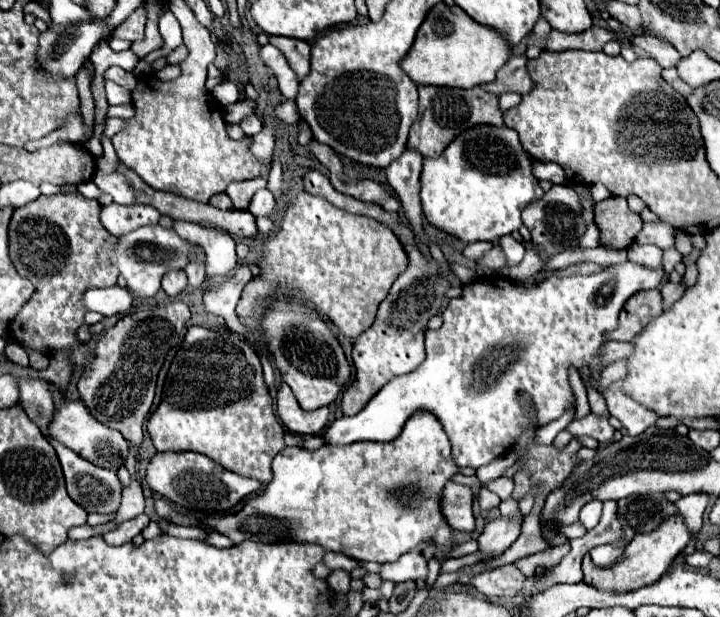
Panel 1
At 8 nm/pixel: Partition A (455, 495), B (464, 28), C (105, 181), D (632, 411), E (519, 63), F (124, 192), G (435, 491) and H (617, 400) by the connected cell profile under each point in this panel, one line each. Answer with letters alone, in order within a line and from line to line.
A
B
C F
D H
E
G

